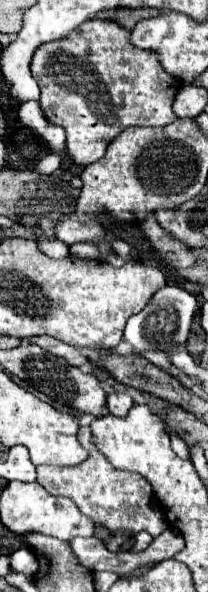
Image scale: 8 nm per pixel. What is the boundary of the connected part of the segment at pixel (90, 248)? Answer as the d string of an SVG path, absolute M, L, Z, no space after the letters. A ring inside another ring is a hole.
M83 242L83 244L75 244L71 246L71 254L73 256L79 256L79 258L85 258L85 260L101 260L101 250L95 246L95 244L89 244L89 242Z

